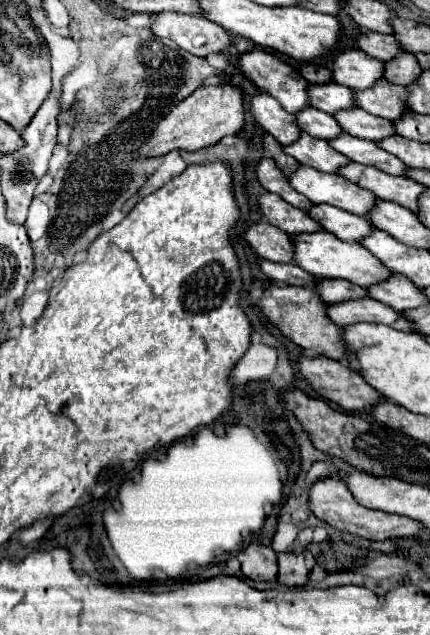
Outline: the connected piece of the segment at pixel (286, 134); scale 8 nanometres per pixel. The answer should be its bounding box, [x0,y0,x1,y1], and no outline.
[251,95,301,145]

